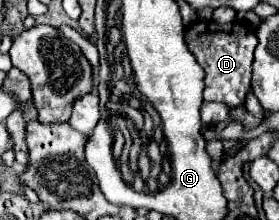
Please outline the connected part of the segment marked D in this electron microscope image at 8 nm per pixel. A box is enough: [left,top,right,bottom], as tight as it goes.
[186,21,256,107]

